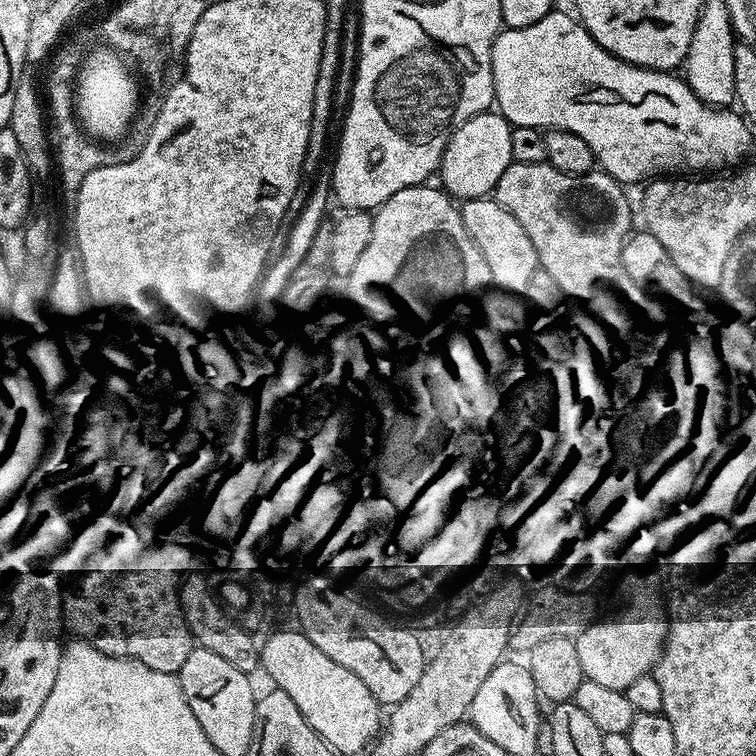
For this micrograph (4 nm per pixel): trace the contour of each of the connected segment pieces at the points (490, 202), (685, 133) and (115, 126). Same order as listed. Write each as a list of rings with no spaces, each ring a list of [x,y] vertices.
[[[494,198],[463,201],[459,210],[466,234],[474,238],[474,246],[482,250],[482,258],[486,258],[486,266],[490,266],[493,285],[502,292],[522,294],[534,270],[540,267],[534,242],[530,242],[526,230],[522,230],[522,222],[518,222],[518,218],[514,218],[514,214],[510,214],[510,210],[503,208]]]
[[[559,10],[547,12],[530,26],[499,32],[492,47],[492,73],[495,107],[513,128],[557,128],[582,138],[595,154],[596,164],[623,185],[673,174],[720,174],[743,165],[752,148],[753,129],[739,111],[704,104],[687,82],[672,72],[656,72],[619,60],[594,42],[575,15]]]
[[[93,51],[83,61],[79,69],[80,85],[74,88],[74,108],[78,113],[79,123],[89,137],[97,141],[116,140],[128,128],[132,115],[136,112],[136,94],[138,86],[128,84],[128,76],[124,76],[124,68],[112,60],[112,56],[99,56]]]

